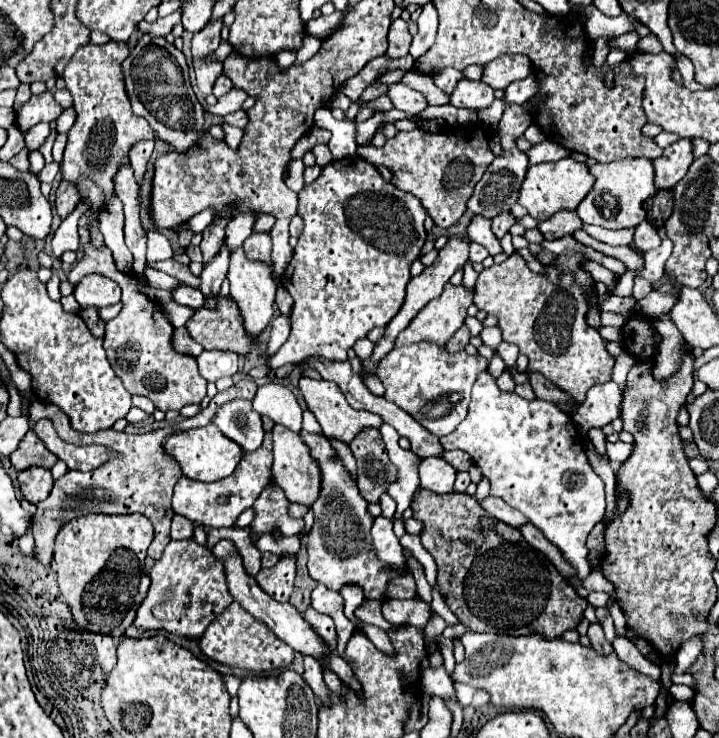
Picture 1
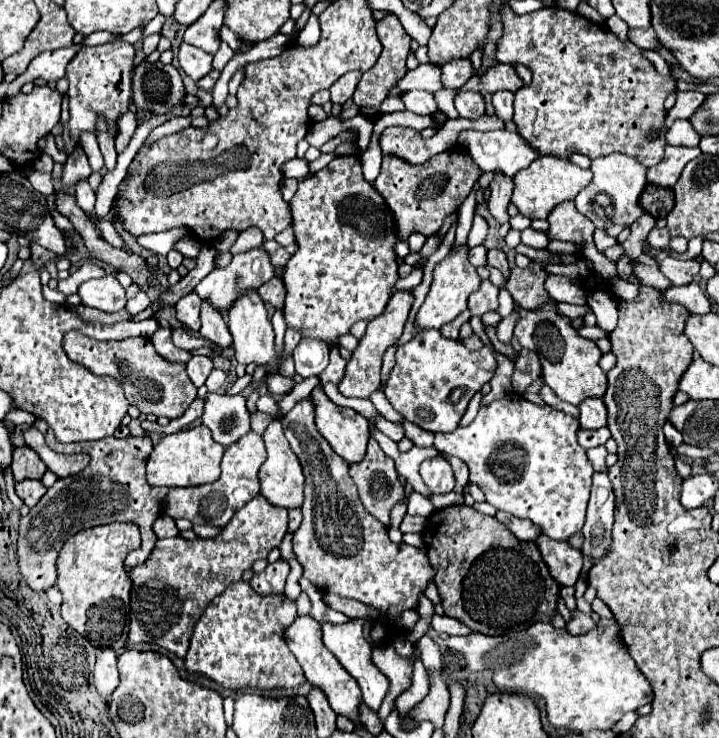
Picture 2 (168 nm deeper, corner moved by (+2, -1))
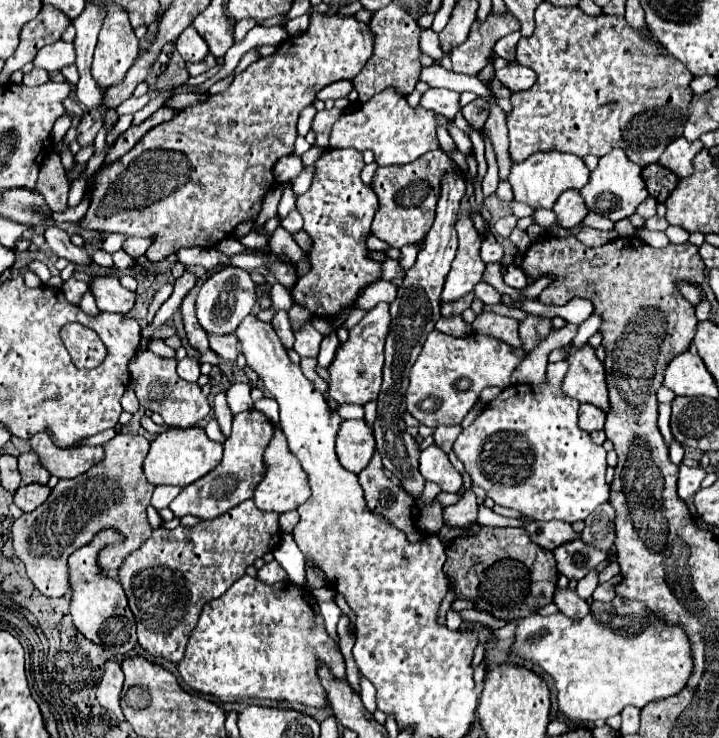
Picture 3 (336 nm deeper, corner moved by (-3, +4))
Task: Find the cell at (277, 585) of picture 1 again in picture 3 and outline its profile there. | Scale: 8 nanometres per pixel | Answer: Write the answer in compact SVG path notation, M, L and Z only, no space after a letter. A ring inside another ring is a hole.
M272 560L272 562L264 564L264 566L258 570L258 578L260 578L262 582L266 582L266 584L276 584L276 582L286 580L288 574L286 574L286 570L284 570L276 560Z

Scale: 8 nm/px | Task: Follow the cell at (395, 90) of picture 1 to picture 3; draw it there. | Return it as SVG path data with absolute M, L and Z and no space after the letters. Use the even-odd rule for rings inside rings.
M428 88L422 94L420 106L426 108L426 110L444 114L448 118L454 118L456 112L458 112L458 100L460 100L458 92L452 92L452 90L446 90L446 88Z

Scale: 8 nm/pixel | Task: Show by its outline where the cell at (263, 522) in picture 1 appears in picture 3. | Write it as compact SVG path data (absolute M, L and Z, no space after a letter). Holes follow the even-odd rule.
M246 500L232 508L230 512L222 514L216 520L202 520L198 526L186 528L178 526L176 530L154 530L150 540L132 552L124 564L120 566L118 578L124 586L128 596L130 610L136 618L138 626L138 642L144 650L152 656L162 656L174 664L178 664L184 656L184 648L188 644L190 632L196 628L202 608L212 598L220 598L244 572L246 568L266 552L272 552L280 544L280 526L278 526L278 512L264 512L258 510L254 500Z

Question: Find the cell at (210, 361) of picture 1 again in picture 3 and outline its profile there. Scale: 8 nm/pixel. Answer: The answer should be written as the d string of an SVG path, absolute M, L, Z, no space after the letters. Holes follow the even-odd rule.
M184 358L178 362L178 374L188 380L188 382L196 382L200 378L200 362L196 358Z

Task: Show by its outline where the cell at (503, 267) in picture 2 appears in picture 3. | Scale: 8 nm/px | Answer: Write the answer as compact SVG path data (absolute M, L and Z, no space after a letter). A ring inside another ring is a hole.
M508 264L506 274L504 274L504 282L512 288L524 288L528 284L528 278L524 276L524 272L516 264Z

